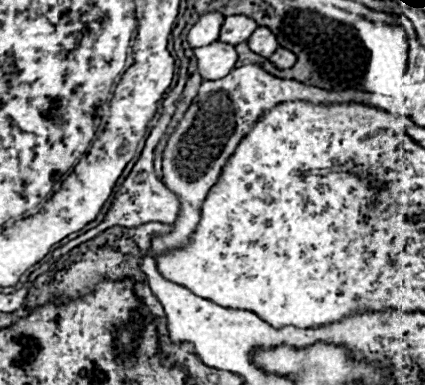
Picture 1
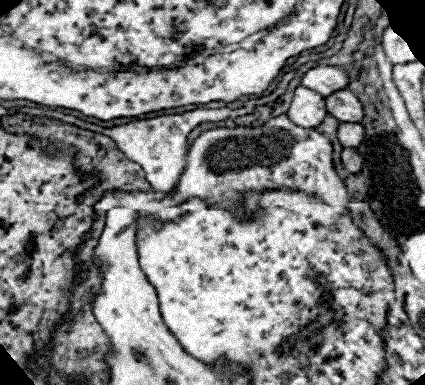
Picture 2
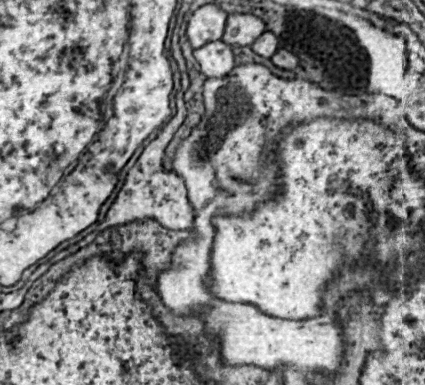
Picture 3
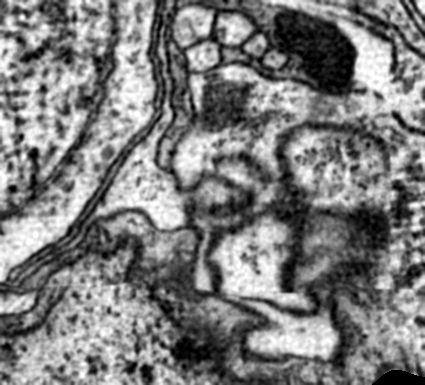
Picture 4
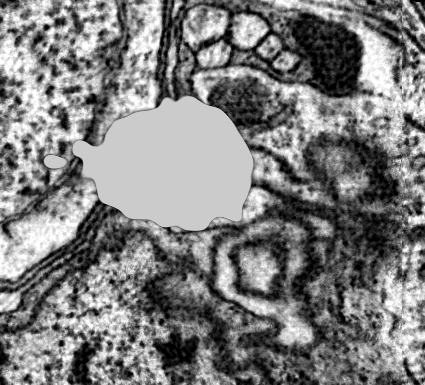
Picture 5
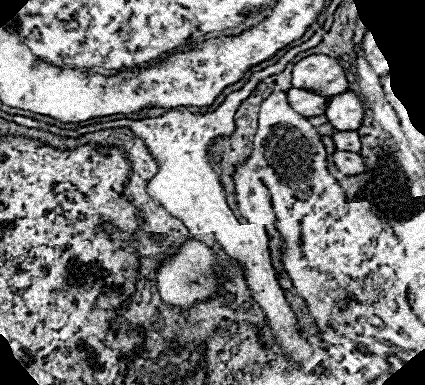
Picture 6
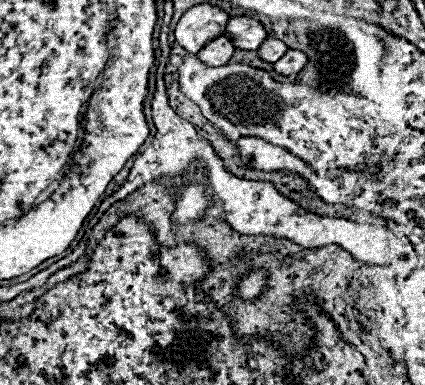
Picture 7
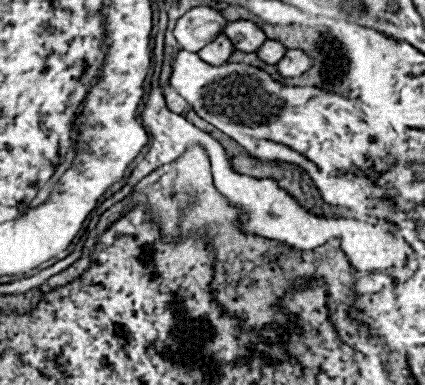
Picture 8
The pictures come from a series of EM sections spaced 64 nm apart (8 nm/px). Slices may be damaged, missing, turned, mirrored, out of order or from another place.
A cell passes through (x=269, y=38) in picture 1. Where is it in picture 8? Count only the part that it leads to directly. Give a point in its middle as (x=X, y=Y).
(x=271, y=53)

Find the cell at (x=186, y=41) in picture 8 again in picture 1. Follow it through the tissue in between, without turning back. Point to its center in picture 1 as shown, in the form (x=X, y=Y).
(x=206, y=31)

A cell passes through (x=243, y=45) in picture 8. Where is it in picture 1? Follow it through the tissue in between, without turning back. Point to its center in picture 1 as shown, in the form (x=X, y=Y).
(x=236, y=30)

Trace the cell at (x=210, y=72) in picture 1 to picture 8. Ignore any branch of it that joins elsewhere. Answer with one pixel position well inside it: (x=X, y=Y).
(x=217, y=53)

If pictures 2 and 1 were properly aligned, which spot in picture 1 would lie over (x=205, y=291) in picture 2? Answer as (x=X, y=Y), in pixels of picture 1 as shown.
(x=276, y=269)

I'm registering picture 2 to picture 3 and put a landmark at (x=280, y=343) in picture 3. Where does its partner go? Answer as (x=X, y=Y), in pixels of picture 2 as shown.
(x=151, y=342)

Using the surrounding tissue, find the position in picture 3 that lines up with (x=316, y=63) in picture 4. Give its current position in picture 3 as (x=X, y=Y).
(x=328, y=64)

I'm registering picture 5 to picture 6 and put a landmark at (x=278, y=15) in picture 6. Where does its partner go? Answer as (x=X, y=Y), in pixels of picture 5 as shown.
(x=130, y=16)

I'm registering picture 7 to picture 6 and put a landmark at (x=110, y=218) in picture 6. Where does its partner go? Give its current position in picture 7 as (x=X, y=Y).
(x=170, y=277)

